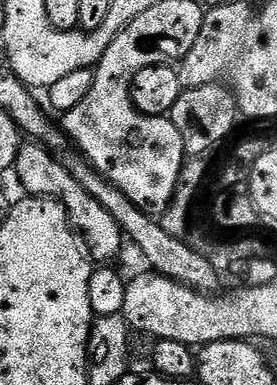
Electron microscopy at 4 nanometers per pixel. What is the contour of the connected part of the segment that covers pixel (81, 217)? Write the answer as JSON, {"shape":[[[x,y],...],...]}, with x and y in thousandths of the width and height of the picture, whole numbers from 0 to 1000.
{"shape":[[[144,369],[79,371],[61,403],[58,447],[101,506],[170,509],[181,519],[217,519],[220,532],[242,545],[264,600],[292,616],[292,631],[307,636],[339,678],[408,681],[408,673],[433,660],[444,605],[430,577],[415,577],[415,566],[343,514],[329,514],[329,504],[314,504],[314,494],[300,494],[300,483],[285,483],[285,473],[271,473],[271,462],[256,462],[231,423],[159,374]]]}

